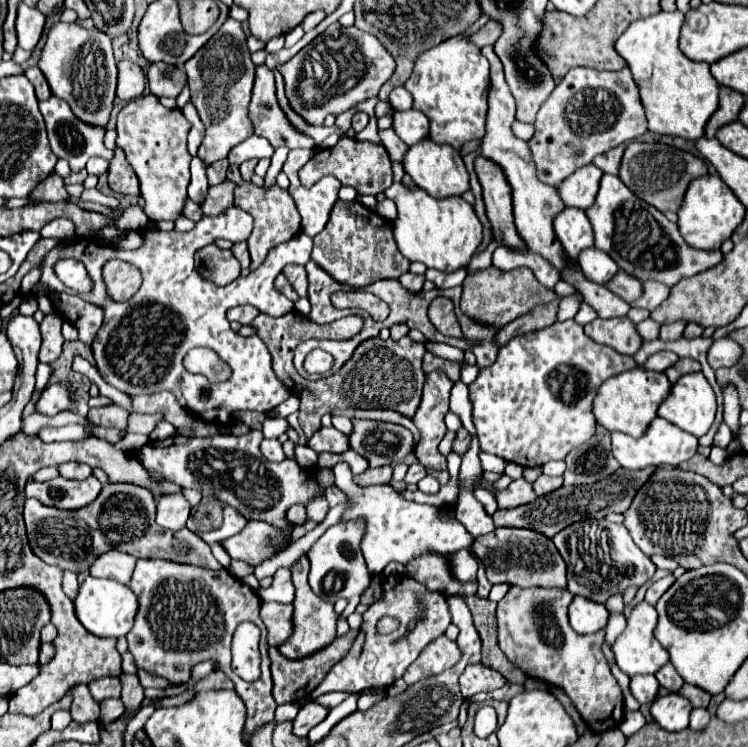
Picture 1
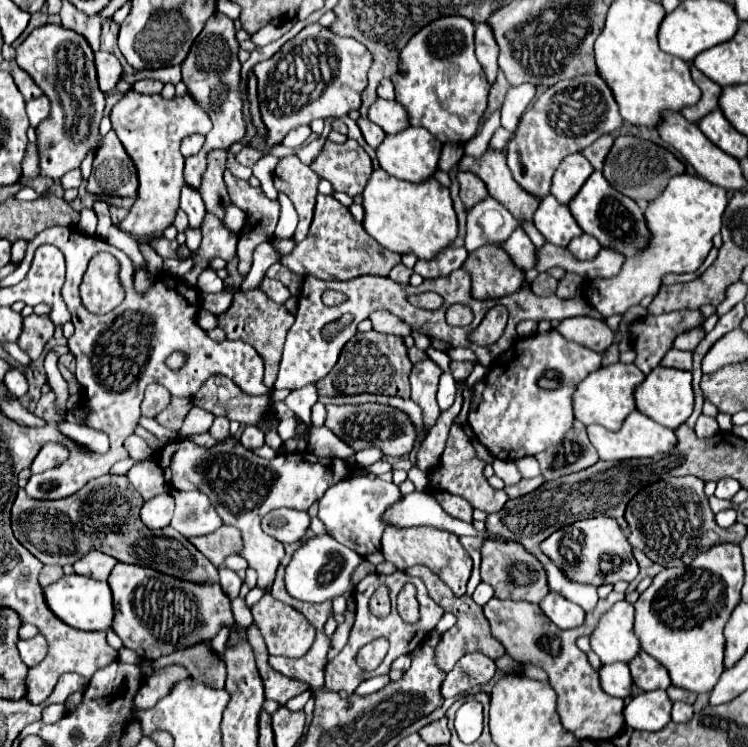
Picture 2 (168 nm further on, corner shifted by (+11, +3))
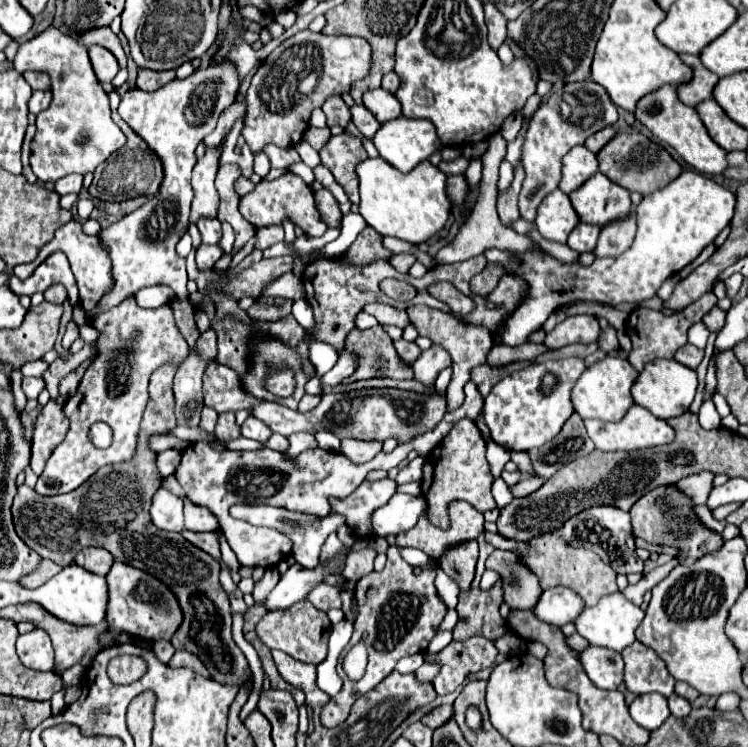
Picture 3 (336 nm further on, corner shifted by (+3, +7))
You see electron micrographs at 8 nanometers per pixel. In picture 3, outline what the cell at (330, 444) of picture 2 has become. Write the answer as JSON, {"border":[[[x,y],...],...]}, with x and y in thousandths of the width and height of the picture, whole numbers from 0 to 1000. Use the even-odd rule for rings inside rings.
{"border":[[[463,586],[455,592],[455,605],[476,621],[497,616],[508,602],[511,602],[508,592],[484,592],[484,589],[471,589],[471,586]]]}

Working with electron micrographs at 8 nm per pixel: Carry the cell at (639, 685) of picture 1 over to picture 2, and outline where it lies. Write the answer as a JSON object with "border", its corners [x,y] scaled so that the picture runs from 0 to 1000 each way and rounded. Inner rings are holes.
{"border":[[[805,889],[799,894],[799,905],[802,905],[802,921],[810,929],[826,934],[842,932],[845,908],[842,908],[840,889]]]}

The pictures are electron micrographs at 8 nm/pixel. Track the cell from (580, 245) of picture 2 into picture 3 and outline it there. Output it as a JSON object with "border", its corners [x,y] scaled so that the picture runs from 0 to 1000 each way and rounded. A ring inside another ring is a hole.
{"border":[[[775,297],[775,300],[767,305],[767,311],[762,313],[759,329],[762,329],[765,335],[770,335],[773,340],[778,340],[778,337],[791,337],[791,335],[797,332],[799,316],[802,316],[802,305],[791,303],[791,300]]]}

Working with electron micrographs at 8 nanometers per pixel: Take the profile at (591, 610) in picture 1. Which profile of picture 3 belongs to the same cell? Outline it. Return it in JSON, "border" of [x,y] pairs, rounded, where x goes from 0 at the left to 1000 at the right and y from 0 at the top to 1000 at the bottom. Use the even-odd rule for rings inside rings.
{"border":[[[735,787],[725,793],[714,814],[714,822],[722,830],[730,830],[733,835],[754,838],[759,833],[770,833],[773,825],[781,819],[781,814],[783,814],[781,803],[767,790]]]}

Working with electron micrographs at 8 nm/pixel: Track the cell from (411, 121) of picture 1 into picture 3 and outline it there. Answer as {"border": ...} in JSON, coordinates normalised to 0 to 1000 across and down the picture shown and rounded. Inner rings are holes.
{"border":[[[511,118],[497,120],[497,123],[487,123],[487,142],[511,166],[537,155],[537,145],[535,145],[535,137],[529,134],[529,129],[521,126],[521,123],[513,123]]]}

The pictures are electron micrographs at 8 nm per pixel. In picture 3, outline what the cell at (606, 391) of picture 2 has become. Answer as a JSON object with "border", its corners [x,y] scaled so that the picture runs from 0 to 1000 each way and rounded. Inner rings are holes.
{"border":[[[810,477],[807,482],[791,487],[770,511],[765,519],[765,541],[767,549],[781,560],[799,560],[810,565],[829,565],[842,544],[848,541],[842,519],[848,509],[853,506],[853,495],[845,493],[845,487],[837,479],[829,477]]]}

